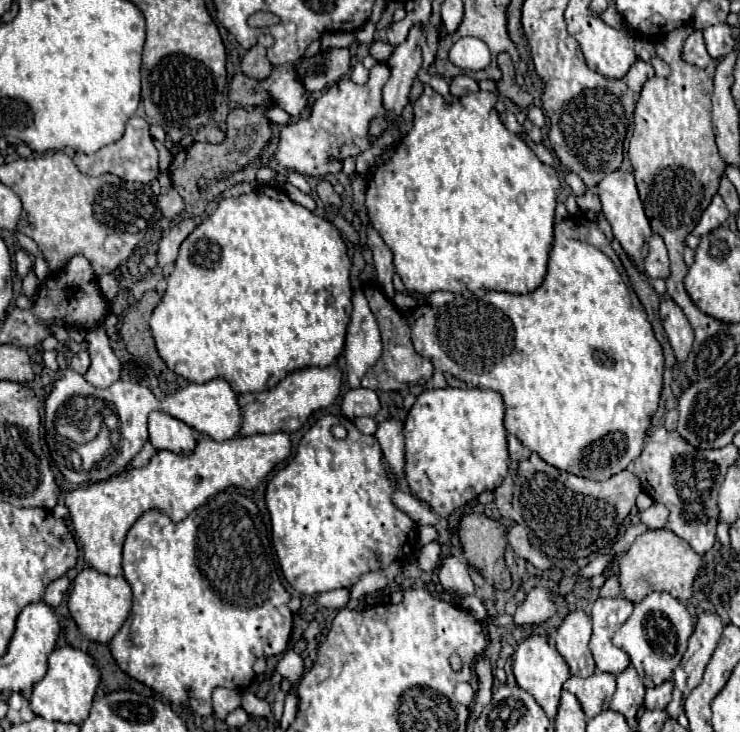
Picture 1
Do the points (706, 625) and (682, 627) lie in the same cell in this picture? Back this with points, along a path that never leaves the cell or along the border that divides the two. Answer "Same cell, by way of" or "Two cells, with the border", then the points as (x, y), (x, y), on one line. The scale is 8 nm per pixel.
Two cells, with the border (672, 680), (675, 669), (679, 666), (679, 663), (681, 663), (681, 659), (683, 658), (685, 651), (687, 650), (689, 639), (693, 634), (695, 617)

